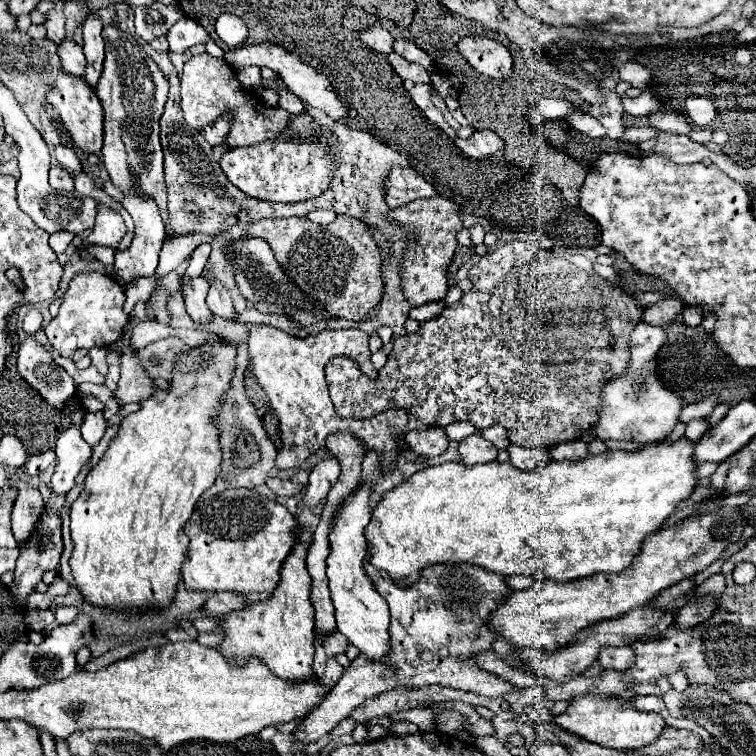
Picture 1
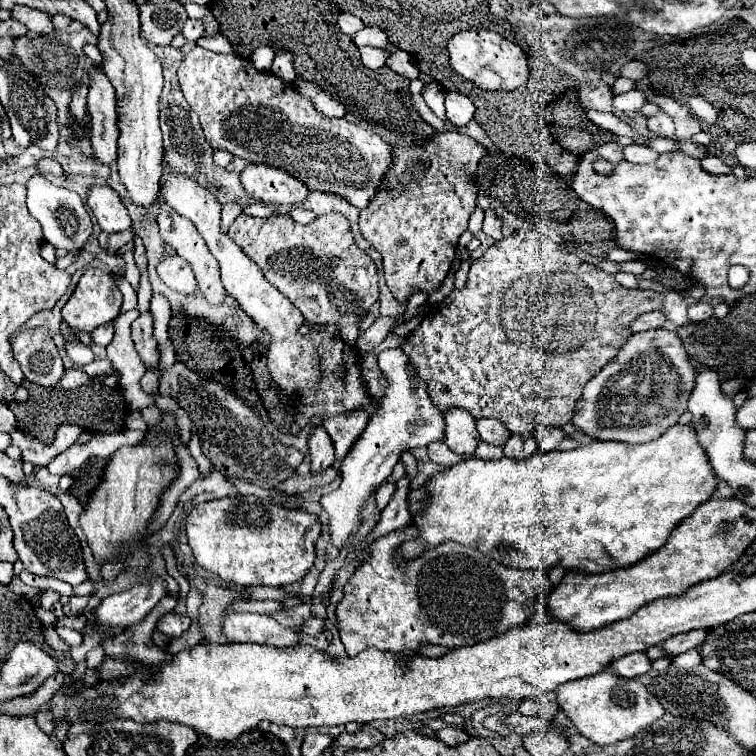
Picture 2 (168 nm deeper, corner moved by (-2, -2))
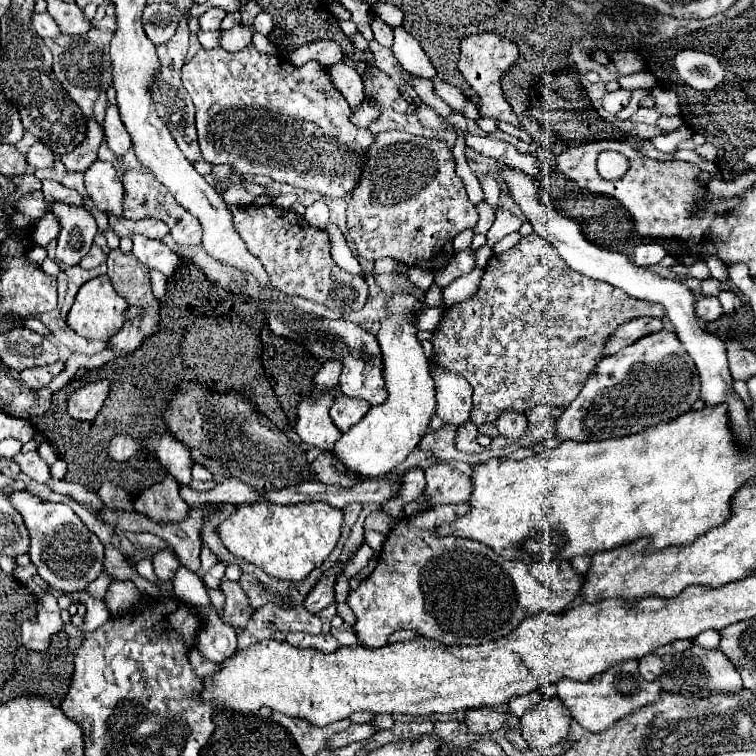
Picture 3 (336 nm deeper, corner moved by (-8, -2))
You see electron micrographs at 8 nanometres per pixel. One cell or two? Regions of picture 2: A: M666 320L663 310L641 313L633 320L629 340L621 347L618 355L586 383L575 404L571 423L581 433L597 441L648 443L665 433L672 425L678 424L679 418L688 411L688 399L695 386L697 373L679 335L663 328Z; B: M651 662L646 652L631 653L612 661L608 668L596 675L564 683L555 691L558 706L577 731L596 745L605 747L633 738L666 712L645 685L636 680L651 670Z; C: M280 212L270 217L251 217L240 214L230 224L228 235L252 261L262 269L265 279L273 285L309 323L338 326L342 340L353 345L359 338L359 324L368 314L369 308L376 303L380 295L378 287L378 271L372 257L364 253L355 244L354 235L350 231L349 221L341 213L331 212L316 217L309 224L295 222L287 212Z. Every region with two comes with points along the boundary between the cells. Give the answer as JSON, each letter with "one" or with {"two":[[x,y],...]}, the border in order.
{"A":{"two":[[662,328],[650,328],[632,334]]},"B":{"two":[[608,667],[621,676],[635,678]]},"C":"one"}

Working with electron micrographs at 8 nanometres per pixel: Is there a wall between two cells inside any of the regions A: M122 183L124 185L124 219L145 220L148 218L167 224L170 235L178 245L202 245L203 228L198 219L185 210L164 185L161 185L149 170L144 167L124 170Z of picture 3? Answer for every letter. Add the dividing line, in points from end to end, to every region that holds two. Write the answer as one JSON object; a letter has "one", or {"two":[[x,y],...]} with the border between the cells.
{"A":"one"}

